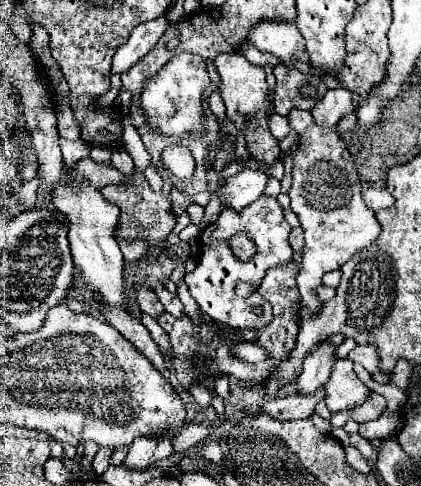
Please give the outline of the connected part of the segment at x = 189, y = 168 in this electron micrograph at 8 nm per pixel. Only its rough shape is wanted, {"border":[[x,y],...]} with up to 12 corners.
{"border":[[171,144],[163,150],[165,170],[183,182],[195,172],[193,154]]}

